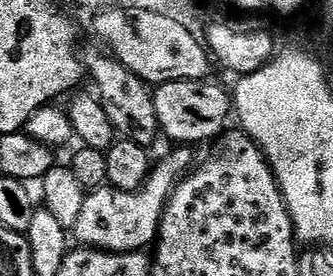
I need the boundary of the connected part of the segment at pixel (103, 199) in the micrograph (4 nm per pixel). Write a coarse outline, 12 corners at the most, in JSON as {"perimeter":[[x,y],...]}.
{"perimeter":[[174,148],[139,190],[89,191],[79,247],[153,247],[174,189],[195,165]]}

